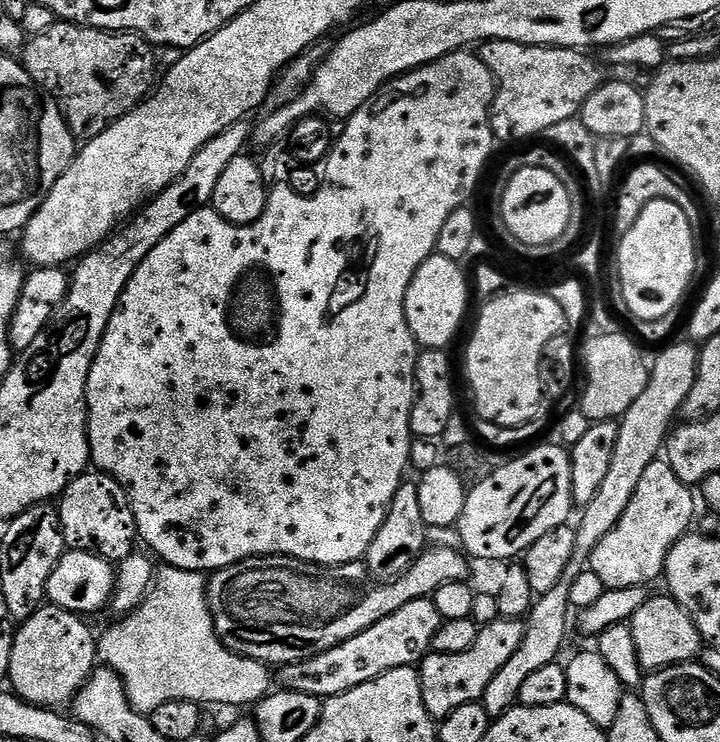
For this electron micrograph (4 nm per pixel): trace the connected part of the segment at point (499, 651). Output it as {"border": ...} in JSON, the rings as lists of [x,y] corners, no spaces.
{"border":[[[495,620],[493,624],[481,627],[478,638],[470,650],[462,650],[462,654],[438,654],[432,652],[424,657],[418,665],[422,698],[426,702],[426,710],[434,718],[448,716],[458,706],[475,704],[483,701],[486,686],[518,654],[518,646],[524,641],[524,620]]]}

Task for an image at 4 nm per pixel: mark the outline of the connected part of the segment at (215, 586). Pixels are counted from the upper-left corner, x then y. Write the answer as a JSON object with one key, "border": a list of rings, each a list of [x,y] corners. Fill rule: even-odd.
{"border":[[[432,546],[420,555],[418,562],[414,562],[406,574],[368,592],[370,577],[367,563],[336,564],[333,568],[326,568],[323,564],[289,560],[287,556],[265,556],[211,573],[207,581],[208,604],[212,608],[212,621],[218,638],[236,656],[244,656],[269,666],[301,664],[362,634],[362,630],[382,622],[382,618],[402,610],[402,606],[415,600],[429,599],[442,586],[455,580],[464,580],[468,572],[467,562],[463,551]]]}

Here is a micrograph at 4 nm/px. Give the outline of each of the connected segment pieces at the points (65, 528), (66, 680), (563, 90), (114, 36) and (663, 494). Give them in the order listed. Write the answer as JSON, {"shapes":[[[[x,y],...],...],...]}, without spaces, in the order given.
{"shapes":[[[[85,470],[80,477],[68,483],[68,489],[63,496],[59,497],[58,511],[65,549],[73,552],[89,552],[109,562],[119,562],[133,555],[135,548],[132,547],[138,544],[136,519],[132,513],[132,504],[128,501],[128,495],[124,493],[122,486],[113,476],[107,476],[99,470]]],[[[41,606],[29,620],[23,621],[15,629],[8,680],[11,691],[24,703],[37,704],[40,708],[60,710],[71,705],[79,692],[84,689],[84,683],[92,677],[98,667],[98,636],[97,633],[94,634],[88,629],[88,624],[84,620],[87,619],[81,618],[75,612],[68,612],[64,608]]],[[[490,40],[479,49],[478,55],[496,81],[490,119],[497,141],[528,140],[539,132],[547,134],[550,126],[573,119],[586,98],[602,83],[599,66],[588,57],[591,55],[587,51],[578,48]]],[[[57,22],[46,34],[33,36],[25,43],[22,53],[22,63],[24,69],[32,75],[32,81],[36,83],[51,99],[55,100],[60,106],[60,111],[64,114],[64,120],[68,123],[68,129],[71,130],[77,141],[87,142],[94,139],[98,134],[102,134],[115,122],[121,120],[127,112],[133,112],[137,106],[143,104],[153,91],[154,85],[158,80],[158,71],[155,64],[155,54],[153,45],[144,37],[135,34],[121,34],[118,32],[103,32],[100,28],[86,28],[82,24],[70,24],[67,22]]],[[[657,458],[646,466],[638,481],[638,490],[634,490],[634,498],[630,498],[630,506],[626,506],[626,514],[618,518],[618,526],[614,526],[592,552],[590,571],[602,578],[605,589],[643,588],[663,577],[670,550],[682,537],[689,535],[691,528],[688,527],[692,519],[693,524],[697,519],[697,497],[694,492],[692,497],[692,492],[693,489],[670,470],[667,459]]]]}

